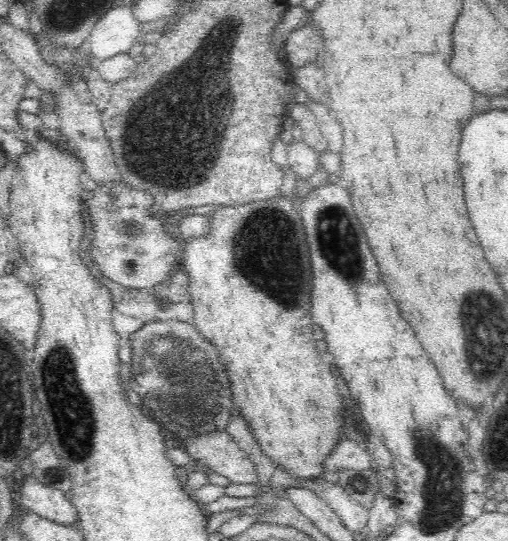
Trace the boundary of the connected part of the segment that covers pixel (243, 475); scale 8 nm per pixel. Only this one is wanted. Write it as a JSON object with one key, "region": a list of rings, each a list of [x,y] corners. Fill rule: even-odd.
{"region":[[[226,430],[194,436],[179,442],[179,446],[187,449],[192,463],[198,460],[233,484],[254,484],[257,481],[253,463]]]}

